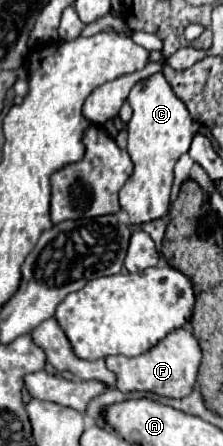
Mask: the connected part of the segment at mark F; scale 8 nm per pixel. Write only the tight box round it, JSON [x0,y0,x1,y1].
[105,327,201,399]

